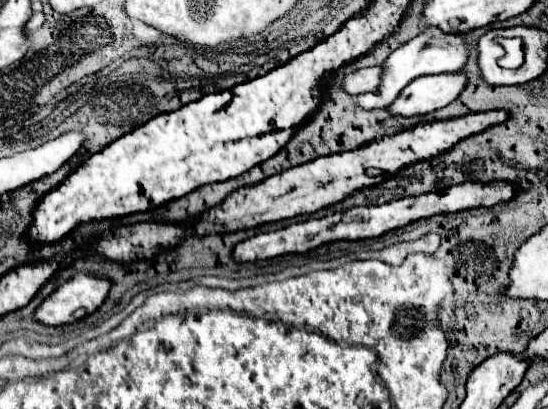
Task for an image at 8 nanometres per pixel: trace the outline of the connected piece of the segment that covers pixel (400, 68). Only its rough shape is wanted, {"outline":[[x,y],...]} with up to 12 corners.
{"outline":[[428,28],[382,64],[362,110],[386,108],[418,76],[458,72],[464,36]]}

